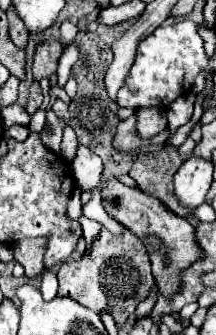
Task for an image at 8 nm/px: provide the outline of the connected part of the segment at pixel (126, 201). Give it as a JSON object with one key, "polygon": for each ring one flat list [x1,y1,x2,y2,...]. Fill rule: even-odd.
{"polygon":[[110,179,106,185,104,185,104,195,108,199,114,199,116,203,110,203,106,205,106,211,116,219,120,221,124,227,128,227,136,237,140,237,140,241,146,245,148,253,150,253,150,261,152,261,152,273,154,273,154,279,158,281,158,289,162,295,170,297,178,287,180,287,180,271,186,269,190,263,194,263,198,257,200,257,200,249,194,241,194,227,182,219,182,217,176,217,172,211,168,211,166,207,162,207,160,199,152,197,152,195,146,195,138,189,130,189,126,185,122,185,118,179],[146,235,158,235,162,241,164,241,164,247,160,251,154,251,148,243,146,243],[164,255,170,255,170,265,164,267,162,261,164,261]]}

